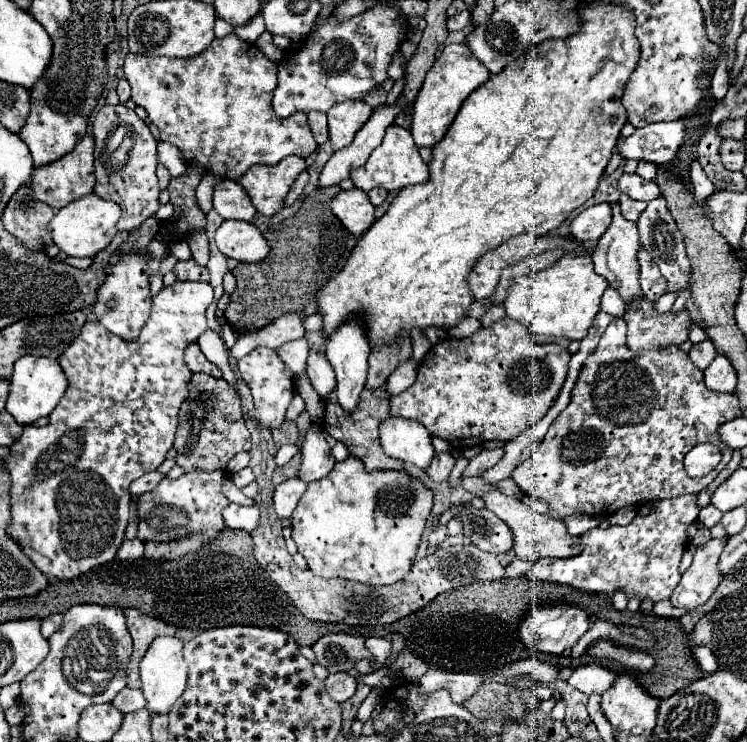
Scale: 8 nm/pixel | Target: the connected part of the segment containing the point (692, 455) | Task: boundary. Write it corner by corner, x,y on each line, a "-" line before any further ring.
698,444
686,454
684,468
686,468
688,476
700,478
700,476
712,472
720,460
722,460
722,454
716,444

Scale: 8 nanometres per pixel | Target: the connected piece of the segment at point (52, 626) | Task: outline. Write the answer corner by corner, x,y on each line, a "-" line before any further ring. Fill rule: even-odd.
50,614
42,620
42,636
50,638
62,624
62,614

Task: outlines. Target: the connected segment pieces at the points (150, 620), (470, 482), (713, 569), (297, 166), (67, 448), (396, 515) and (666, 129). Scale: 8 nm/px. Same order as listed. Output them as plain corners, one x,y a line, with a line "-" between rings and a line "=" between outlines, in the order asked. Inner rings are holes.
126,608
124,614
126,614
126,622
128,622
130,636
134,640
134,652
132,652
130,662
128,662
128,686
130,688
140,688
138,664
144,658
148,646
152,644
152,640
156,636
176,636
176,638
188,642
196,634
192,630
188,630
188,628
178,628
178,626
166,624
166,622
154,618
154,616
142,614
136,608
=
462,478
462,484
472,494
482,496
488,510
492,510
498,518
506,520
506,524
512,528
512,534
514,534
514,552
516,552
518,558
536,562
538,558
544,558
544,556
568,558
568,556
578,556
582,552
580,538
570,536
566,526
564,526
564,522
560,522
556,518
550,518
546,514
534,512
528,504
524,504
518,498
508,498
508,496
500,494
494,484
486,484
482,478
=
728,536
712,538
704,546
696,548
692,566
682,574
680,584
670,596
670,602
676,608
692,610
704,604
714,594
714,590
718,588
722,580
722,574
718,570
718,560
720,560
720,554
726,542
728,542
=
288,156
274,166
252,166
244,176
240,176
238,184
246,190
254,208
270,218
282,210
284,196
302,170
306,170
304,158
=
176,280
170,286
164,286
156,296
154,296
154,304
152,304
152,312
148,322
144,324
140,336
136,340
124,340
116,334
112,334
110,330
106,330
100,322
86,322
80,336
66,348
66,352
58,358
60,366
64,368
64,374
68,378
68,388
62,396
62,400
58,402
58,406
54,408
54,412
50,414
50,424
44,428
38,426
24,426
22,436
10,446
10,454
8,458
2,460
4,470
10,474
10,524
8,524
8,534
12,536
12,540
16,540
16,544
20,546
20,550
28,556
28,560
32,560
32,564
48,578
58,578
58,580
72,580
88,570
92,570
94,566
106,564
110,560
114,560
122,540
124,540
124,532
128,526
128,506
130,506
130,484
140,478
146,472
154,472
164,460
166,460
166,452
172,448
174,444
174,436
176,436
176,428
178,428
178,412
184,400
188,400
188,384
192,378
192,372
188,370
186,362
184,362
184,350
188,344
196,342
198,336
208,328
206,326
206,310
210,306
210,302
214,300
214,292
212,286
206,282
190,282
190,280
=
348,456
346,460
336,462
334,470
326,478
308,484
300,504
292,514
292,540
316,576
346,578
364,584
394,584
396,580
402,580
412,568
432,504
434,492
426,488
418,478
408,476
406,470
376,470
370,474
364,470
362,460
-
388,500
394,500
394,504
398,502
398,506
388,506
=
658,122
636,130
628,138
620,138
616,152
626,160
644,160
652,164
668,164
676,156
684,140
684,122

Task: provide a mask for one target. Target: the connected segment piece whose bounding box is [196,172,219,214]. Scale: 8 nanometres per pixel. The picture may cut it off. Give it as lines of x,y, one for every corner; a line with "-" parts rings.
206,172
204,175
213,176
203,176
202,182
198,184
196,188
196,200
198,200
198,206
204,214
208,214
212,210
212,188
218,183
219,179
216,175
211,172

